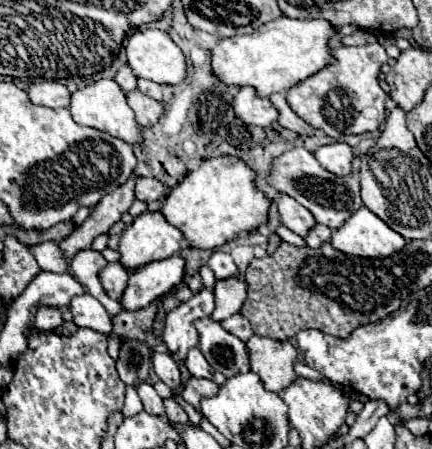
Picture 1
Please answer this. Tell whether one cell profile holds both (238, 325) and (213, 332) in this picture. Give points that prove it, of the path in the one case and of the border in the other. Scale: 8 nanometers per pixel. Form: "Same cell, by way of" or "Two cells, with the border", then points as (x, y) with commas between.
Two cells, with the border (220, 323), (224, 330), (231, 332), (234, 336), (236, 336), (236, 338), (240, 338), (240, 340), (243, 340), (246, 343)

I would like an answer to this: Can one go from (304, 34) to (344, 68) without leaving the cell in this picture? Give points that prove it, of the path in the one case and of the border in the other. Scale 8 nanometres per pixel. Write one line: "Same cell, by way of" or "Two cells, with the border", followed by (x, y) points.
Two cells, with the border (284, 94), (292, 86), (298, 84), (298, 82), (306, 80), (306, 78), (316, 74), (316, 72), (330, 64), (335, 64), (333, 50)

